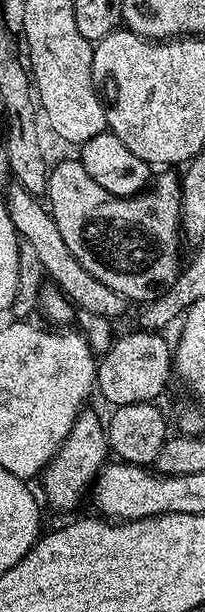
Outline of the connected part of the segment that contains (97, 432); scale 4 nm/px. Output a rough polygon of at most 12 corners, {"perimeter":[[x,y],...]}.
{"perimeter":[[83,410],[42,470],[41,498],[70,511],[108,462],[106,423]]}

